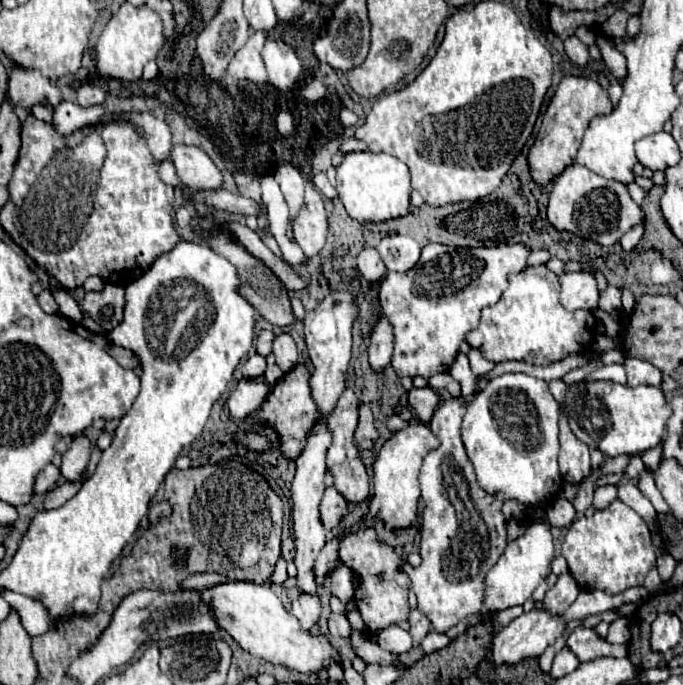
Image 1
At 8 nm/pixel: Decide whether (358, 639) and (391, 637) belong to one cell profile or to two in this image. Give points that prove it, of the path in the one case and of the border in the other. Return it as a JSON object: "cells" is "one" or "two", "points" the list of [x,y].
{"cells":"two","points":[[368,633],[368,638],[370,638],[370,640],[375,640],[376,642],[378,642],[378,644],[385,651],[399,655]]}

